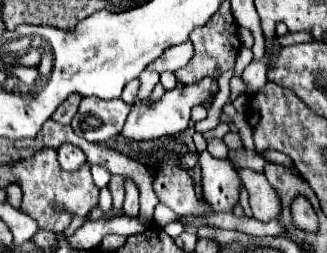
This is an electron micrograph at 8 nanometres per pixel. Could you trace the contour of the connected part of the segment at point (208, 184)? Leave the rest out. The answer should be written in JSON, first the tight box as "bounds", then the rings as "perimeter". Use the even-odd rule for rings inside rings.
{"bounds":[199,151,241,211],"perimeter":[[[207,151],[199,155],[199,167],[203,201],[211,205],[213,211],[231,211],[239,201],[241,185],[235,167],[223,167],[223,161],[211,157]]]}

